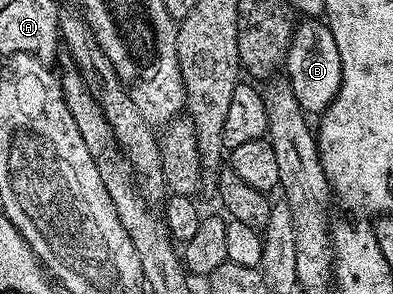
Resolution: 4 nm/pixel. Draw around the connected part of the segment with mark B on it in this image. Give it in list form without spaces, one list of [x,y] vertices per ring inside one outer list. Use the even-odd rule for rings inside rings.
[[[307,18],[296,25],[291,43],[287,49],[287,61],[285,63],[285,79],[291,86],[293,94],[297,98],[297,104],[307,116],[319,116],[329,108],[329,104],[339,94],[343,83],[343,65],[341,64],[341,52],[337,52],[337,40],[333,40],[333,32],[328,28],[326,21],[319,18]]]

